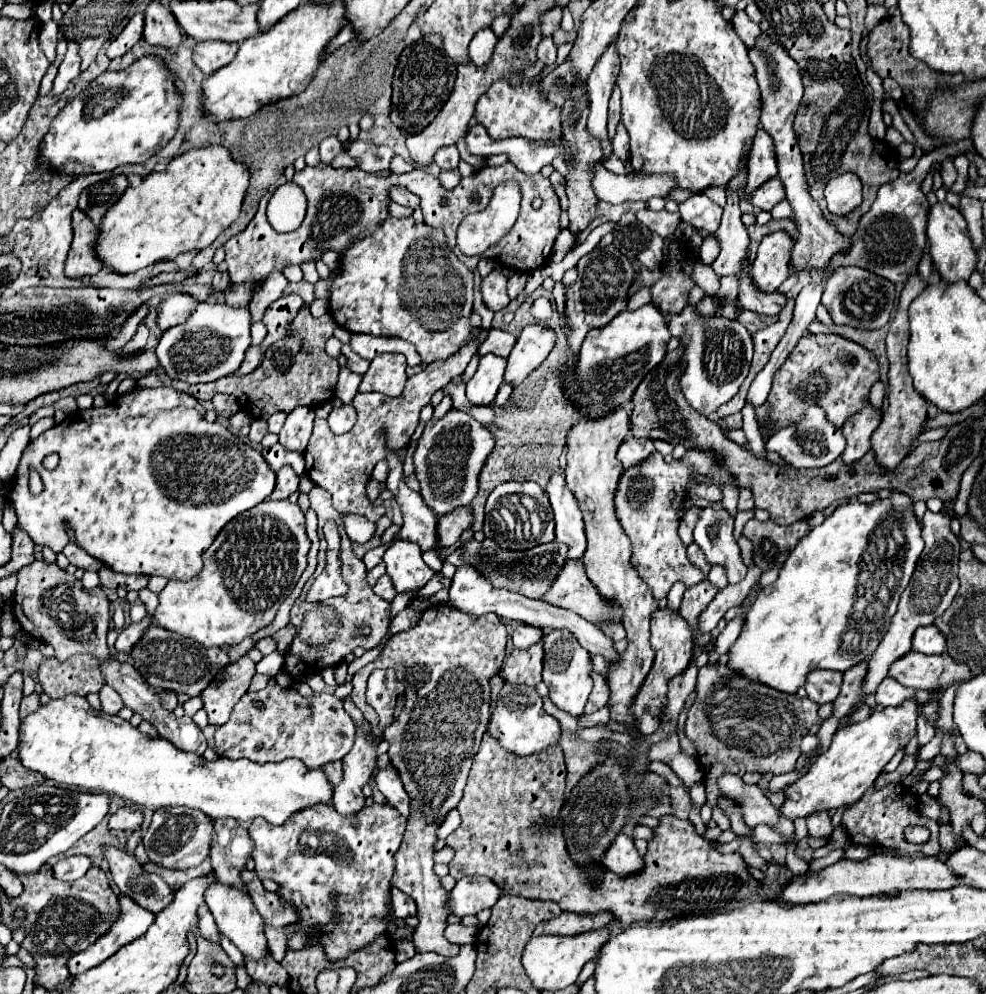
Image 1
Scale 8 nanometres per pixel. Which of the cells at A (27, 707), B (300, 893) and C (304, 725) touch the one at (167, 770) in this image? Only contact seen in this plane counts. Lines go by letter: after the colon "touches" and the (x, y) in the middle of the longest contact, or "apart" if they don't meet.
A: touches (32, 712)
B: touches (290, 816)
C: touches (272, 761)

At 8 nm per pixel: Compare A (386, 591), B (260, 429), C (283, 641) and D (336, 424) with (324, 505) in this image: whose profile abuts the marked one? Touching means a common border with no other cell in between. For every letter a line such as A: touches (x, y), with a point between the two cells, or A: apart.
A: touches (379, 596)
B: apart
C: touches (292, 640)
D: apart

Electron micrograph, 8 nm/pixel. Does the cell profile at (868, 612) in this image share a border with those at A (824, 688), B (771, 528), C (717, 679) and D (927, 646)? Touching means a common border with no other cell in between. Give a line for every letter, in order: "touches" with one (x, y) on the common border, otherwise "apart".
A: touches (821, 668)
B: touches (794, 548)
C: touches (759, 681)
D: apart

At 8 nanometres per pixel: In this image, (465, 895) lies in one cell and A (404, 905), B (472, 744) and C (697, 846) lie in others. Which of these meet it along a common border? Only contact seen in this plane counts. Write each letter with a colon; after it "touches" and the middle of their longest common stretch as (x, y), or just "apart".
A: apart
B: touches (445, 903)
C: touches (486, 877)

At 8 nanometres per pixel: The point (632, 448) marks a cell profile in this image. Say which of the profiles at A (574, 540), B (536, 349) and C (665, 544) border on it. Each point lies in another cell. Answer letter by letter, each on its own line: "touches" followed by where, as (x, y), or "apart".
A: apart
B: apart
C: touches (641, 460)

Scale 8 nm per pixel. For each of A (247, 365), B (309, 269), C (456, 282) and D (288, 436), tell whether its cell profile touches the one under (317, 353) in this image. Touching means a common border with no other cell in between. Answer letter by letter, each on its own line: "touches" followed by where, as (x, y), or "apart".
A: touches (253, 369)
B: apart
C: touches (333, 318)
D: touches (300, 406)

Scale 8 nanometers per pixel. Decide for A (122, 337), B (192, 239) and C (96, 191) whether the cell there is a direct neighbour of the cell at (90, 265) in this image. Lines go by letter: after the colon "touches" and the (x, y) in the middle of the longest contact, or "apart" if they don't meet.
A: apart
B: touches (95, 245)
C: touches (87, 215)

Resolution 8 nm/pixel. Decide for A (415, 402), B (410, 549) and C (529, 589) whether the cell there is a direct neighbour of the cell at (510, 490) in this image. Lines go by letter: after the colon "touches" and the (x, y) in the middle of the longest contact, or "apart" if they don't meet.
A: apart
B: apart
C: touches (517, 550)

